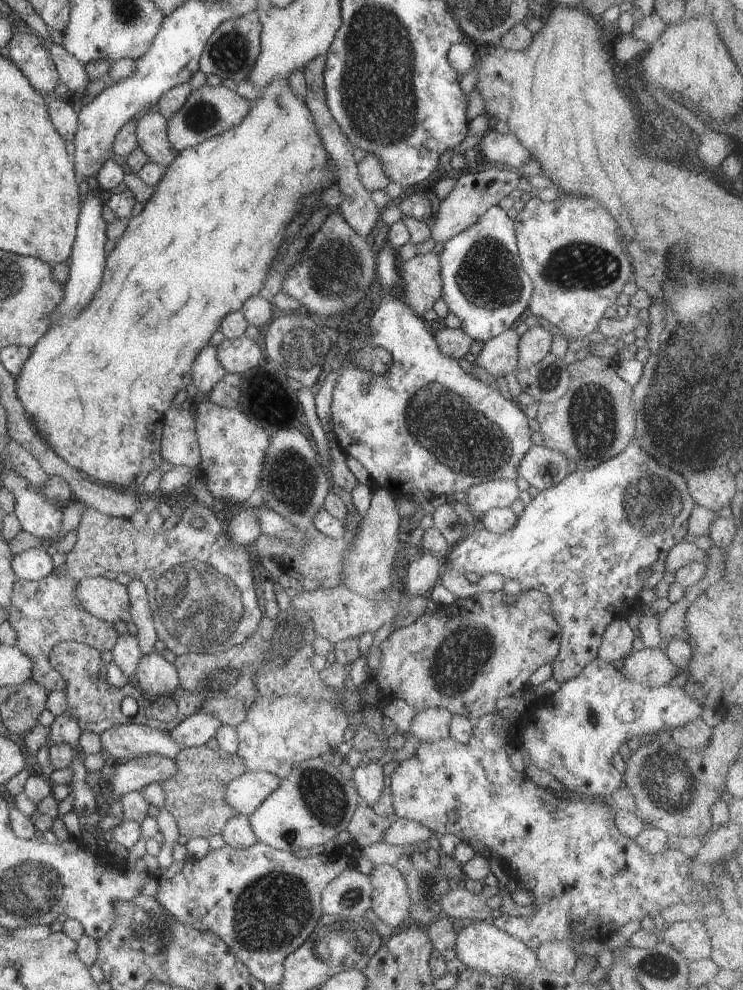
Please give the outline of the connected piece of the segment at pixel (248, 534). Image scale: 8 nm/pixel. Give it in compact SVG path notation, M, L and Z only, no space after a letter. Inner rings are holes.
M248 506L242 512L234 515L226 532L234 547L244 548L249 548L248 544L252 544L260 533L262 533L261 526L252 506Z

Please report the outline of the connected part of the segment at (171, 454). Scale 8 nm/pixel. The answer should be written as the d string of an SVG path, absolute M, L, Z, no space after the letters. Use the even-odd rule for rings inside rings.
M188 403L164 413L161 455L173 466L200 466L201 452L196 432L196 419L188 411Z

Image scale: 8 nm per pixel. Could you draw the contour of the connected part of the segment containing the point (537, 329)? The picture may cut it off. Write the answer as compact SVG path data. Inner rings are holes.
M541 326L530 327L520 338L518 343L519 365L516 371L528 368L540 362L550 353L552 333Z

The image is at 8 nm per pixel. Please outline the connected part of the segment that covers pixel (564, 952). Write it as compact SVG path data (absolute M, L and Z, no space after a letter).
M563 942L542 943L535 952L538 962L554 973L572 973L579 956Z

